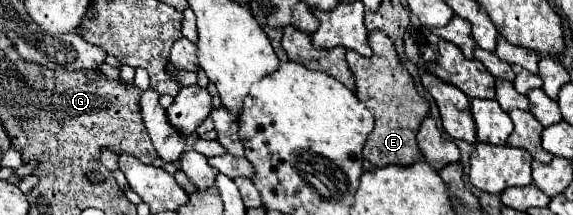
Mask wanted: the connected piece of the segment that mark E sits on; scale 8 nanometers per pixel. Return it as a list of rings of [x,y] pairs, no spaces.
[[[379,30],[369,32],[369,46],[373,50],[371,58],[363,58],[355,50],[347,50],[347,64],[355,76],[355,86],[357,86],[355,94],[359,96],[359,100],[367,104],[367,108],[375,116],[375,128],[365,142],[363,156],[373,166],[415,164],[421,160],[421,150],[417,146],[415,136],[421,120],[429,112],[429,102],[423,96],[419,96],[411,74],[401,66],[395,46],[385,32]]]

